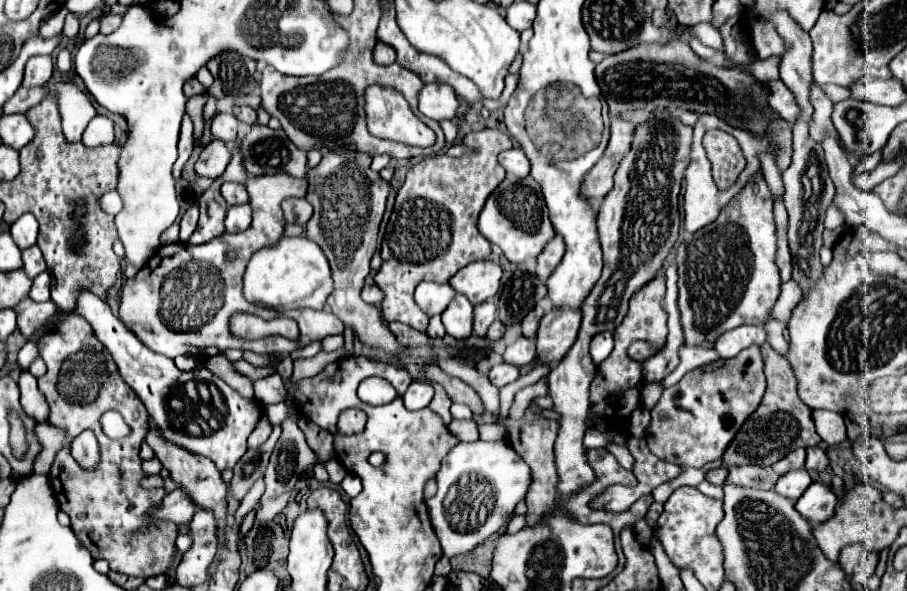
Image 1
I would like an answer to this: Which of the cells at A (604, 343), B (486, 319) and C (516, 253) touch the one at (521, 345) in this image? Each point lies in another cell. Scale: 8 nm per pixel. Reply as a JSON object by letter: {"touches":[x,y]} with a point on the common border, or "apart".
{"A":"apart","B":"apart","C":"apart"}

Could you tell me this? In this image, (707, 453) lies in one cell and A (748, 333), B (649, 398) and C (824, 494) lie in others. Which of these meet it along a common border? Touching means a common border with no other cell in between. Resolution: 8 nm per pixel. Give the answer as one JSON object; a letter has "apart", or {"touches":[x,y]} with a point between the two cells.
{"A":{"touches":[739,351]},"B":{"touches":[658,400]},"C":"apart"}

